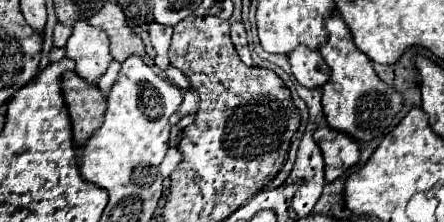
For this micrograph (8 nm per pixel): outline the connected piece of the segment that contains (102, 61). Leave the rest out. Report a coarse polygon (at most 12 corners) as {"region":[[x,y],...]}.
{"region":[[73,25],[65,53],[75,73],[95,85],[113,61],[107,33]]}

